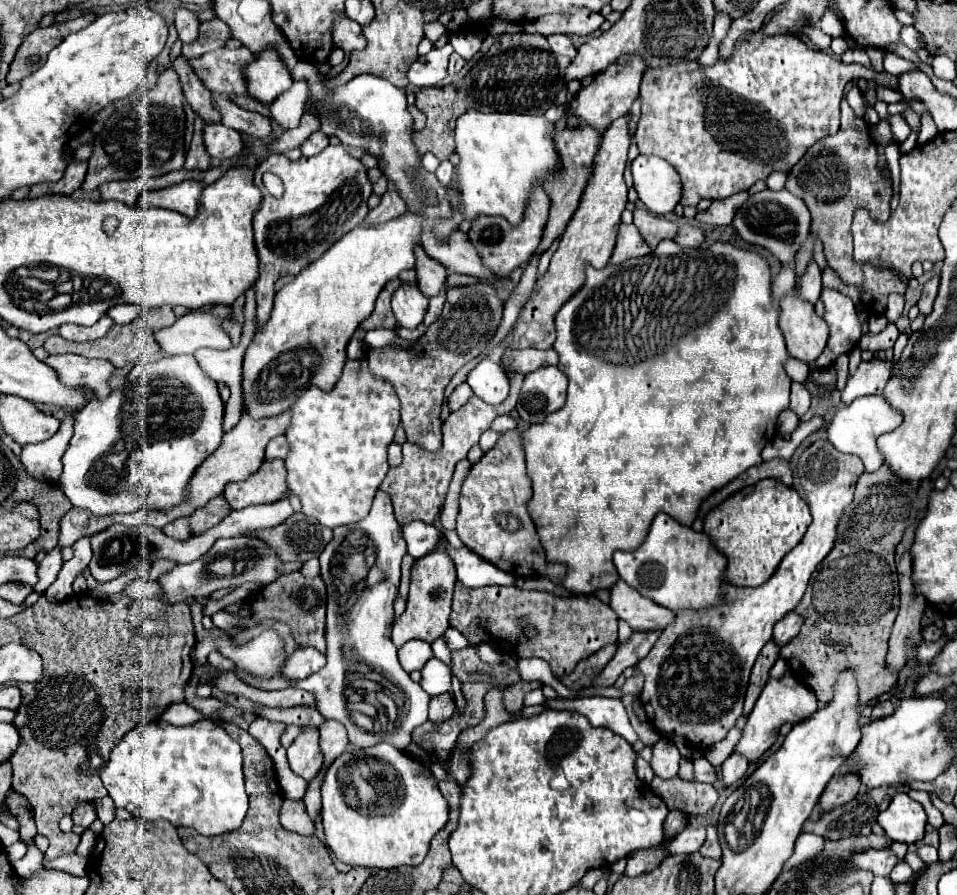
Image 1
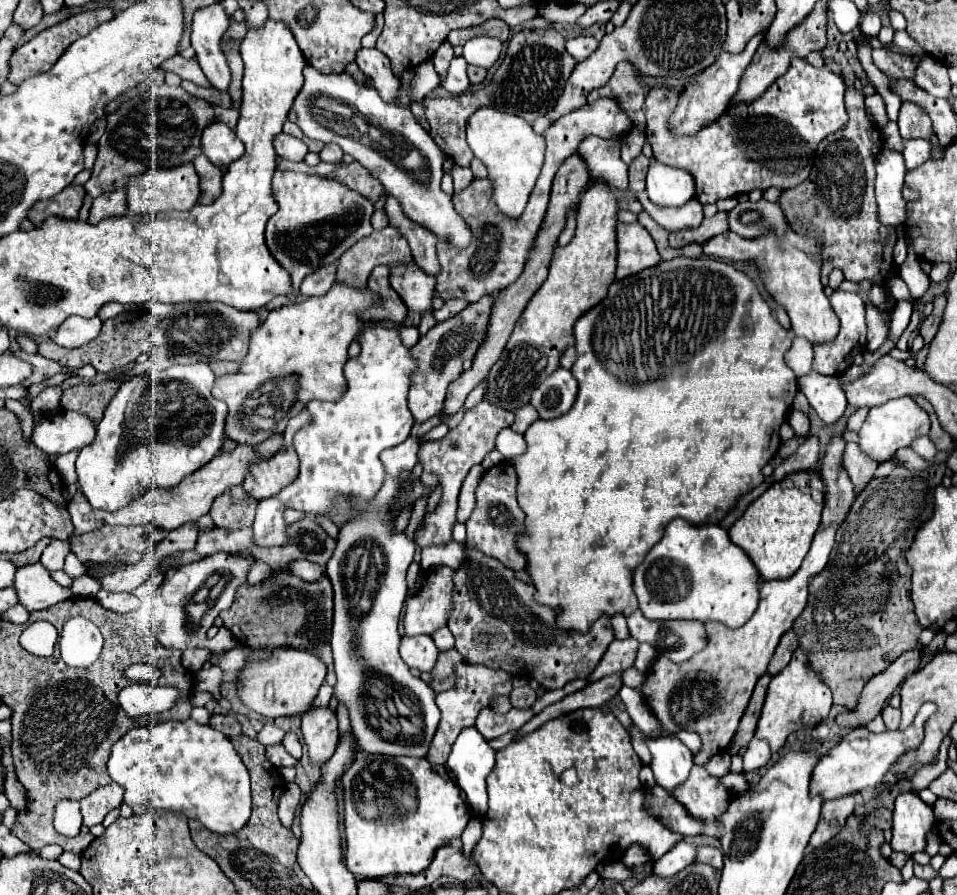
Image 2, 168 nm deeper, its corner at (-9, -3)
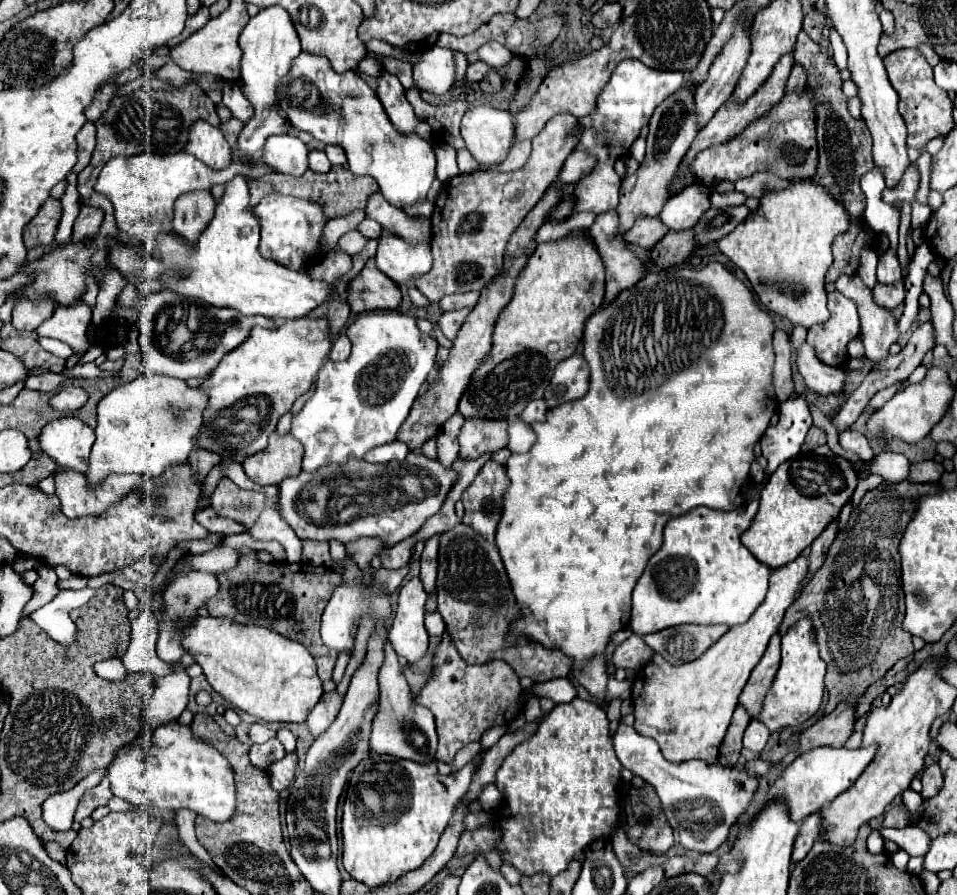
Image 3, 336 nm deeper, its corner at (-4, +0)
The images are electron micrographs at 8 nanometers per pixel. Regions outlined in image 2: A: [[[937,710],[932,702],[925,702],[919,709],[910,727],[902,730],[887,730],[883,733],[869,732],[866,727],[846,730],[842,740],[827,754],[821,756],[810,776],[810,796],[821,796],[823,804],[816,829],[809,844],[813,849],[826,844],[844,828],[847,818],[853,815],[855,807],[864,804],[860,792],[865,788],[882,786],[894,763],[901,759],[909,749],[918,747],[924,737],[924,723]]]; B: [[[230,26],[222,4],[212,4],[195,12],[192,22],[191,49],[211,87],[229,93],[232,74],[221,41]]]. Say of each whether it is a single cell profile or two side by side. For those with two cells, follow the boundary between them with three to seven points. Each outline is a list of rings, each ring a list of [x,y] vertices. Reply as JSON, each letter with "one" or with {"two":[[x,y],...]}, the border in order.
{"A":{"two":[[859,793],[849,793],[823,801]]},"B":"one"}

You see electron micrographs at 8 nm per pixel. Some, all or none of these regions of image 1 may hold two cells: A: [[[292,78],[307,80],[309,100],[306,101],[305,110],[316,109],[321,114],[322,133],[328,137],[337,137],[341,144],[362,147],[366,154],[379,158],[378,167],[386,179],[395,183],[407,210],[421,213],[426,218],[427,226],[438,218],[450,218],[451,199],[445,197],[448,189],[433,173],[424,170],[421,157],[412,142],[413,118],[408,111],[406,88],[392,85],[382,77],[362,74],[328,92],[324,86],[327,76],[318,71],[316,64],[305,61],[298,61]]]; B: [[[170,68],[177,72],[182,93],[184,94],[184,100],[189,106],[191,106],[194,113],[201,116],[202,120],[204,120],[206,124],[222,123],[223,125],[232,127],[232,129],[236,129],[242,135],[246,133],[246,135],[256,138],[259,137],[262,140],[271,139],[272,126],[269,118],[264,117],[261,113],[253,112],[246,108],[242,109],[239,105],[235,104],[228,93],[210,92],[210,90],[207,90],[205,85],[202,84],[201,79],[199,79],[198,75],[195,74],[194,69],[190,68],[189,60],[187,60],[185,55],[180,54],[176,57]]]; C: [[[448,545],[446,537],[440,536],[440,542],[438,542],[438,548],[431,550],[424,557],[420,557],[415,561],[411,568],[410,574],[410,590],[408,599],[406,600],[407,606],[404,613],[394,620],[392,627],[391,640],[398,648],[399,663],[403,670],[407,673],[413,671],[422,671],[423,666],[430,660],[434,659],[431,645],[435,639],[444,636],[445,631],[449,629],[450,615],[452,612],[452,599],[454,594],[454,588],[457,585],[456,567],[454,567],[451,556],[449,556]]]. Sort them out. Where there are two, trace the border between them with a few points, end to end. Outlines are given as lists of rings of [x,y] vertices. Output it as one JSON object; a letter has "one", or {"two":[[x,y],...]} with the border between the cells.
{"A":"one","B":{"two":[[211,92],[211,100],[220,115],[220,122]]},"C":{"two":[[429,644],[425,640],[411,639],[398,648]]}}

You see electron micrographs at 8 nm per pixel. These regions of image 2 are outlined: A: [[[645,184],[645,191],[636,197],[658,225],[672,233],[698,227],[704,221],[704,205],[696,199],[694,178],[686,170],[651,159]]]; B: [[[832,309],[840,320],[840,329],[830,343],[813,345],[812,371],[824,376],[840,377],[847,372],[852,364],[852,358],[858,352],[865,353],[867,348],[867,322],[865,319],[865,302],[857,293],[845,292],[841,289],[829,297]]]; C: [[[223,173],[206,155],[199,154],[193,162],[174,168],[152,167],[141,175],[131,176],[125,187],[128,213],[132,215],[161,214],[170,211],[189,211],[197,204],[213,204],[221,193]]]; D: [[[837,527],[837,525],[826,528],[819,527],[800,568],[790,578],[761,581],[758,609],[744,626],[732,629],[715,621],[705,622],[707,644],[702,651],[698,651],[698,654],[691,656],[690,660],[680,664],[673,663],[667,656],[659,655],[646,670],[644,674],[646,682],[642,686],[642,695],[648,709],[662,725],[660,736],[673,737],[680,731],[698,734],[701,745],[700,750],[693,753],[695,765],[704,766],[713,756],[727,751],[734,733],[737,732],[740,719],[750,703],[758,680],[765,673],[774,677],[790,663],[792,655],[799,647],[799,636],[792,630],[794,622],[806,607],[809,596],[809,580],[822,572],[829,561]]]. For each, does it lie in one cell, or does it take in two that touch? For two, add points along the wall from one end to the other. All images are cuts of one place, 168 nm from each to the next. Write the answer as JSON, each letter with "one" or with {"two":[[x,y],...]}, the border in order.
{"A":{"two":[[645,191],[648,198],[659,206],[680,206],[695,197]]},"B":"one","C":{"two":[[193,162],[199,179],[197,203]]},"D":{"two":[[791,629],[779,639],[767,663],[766,672]]}}

